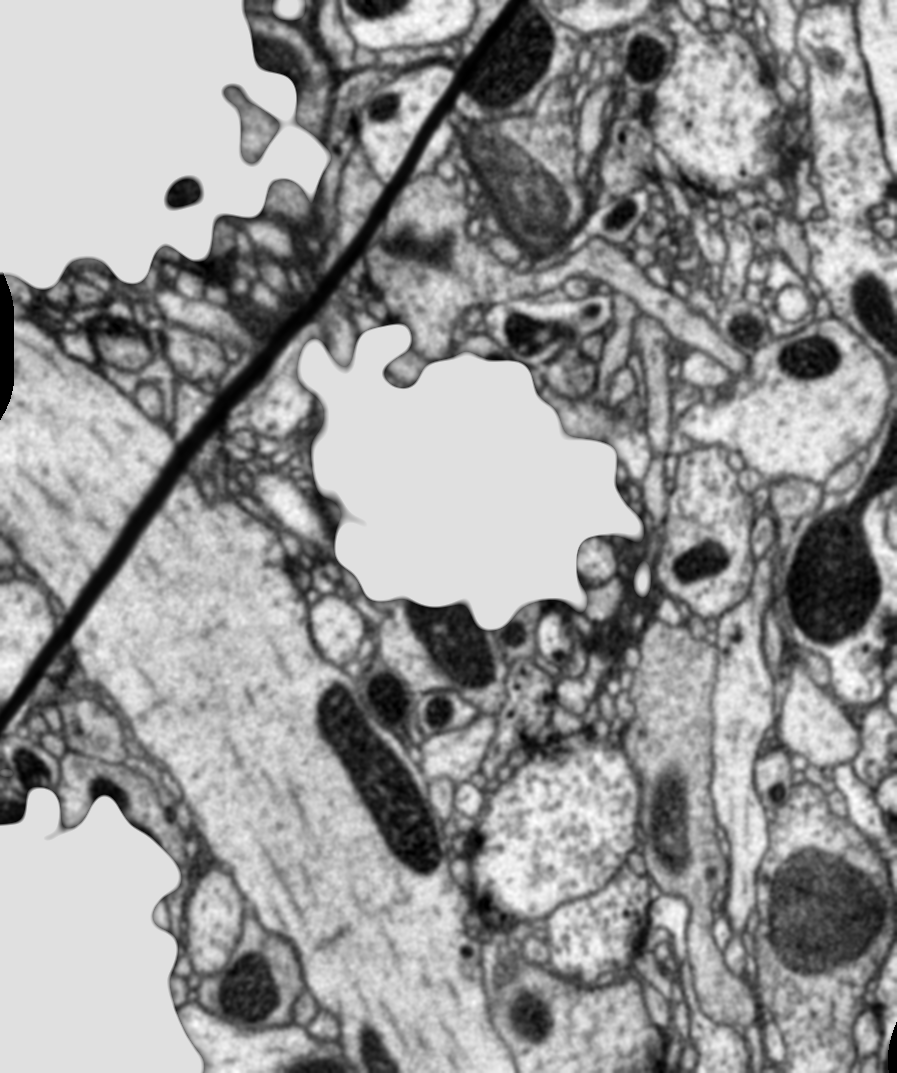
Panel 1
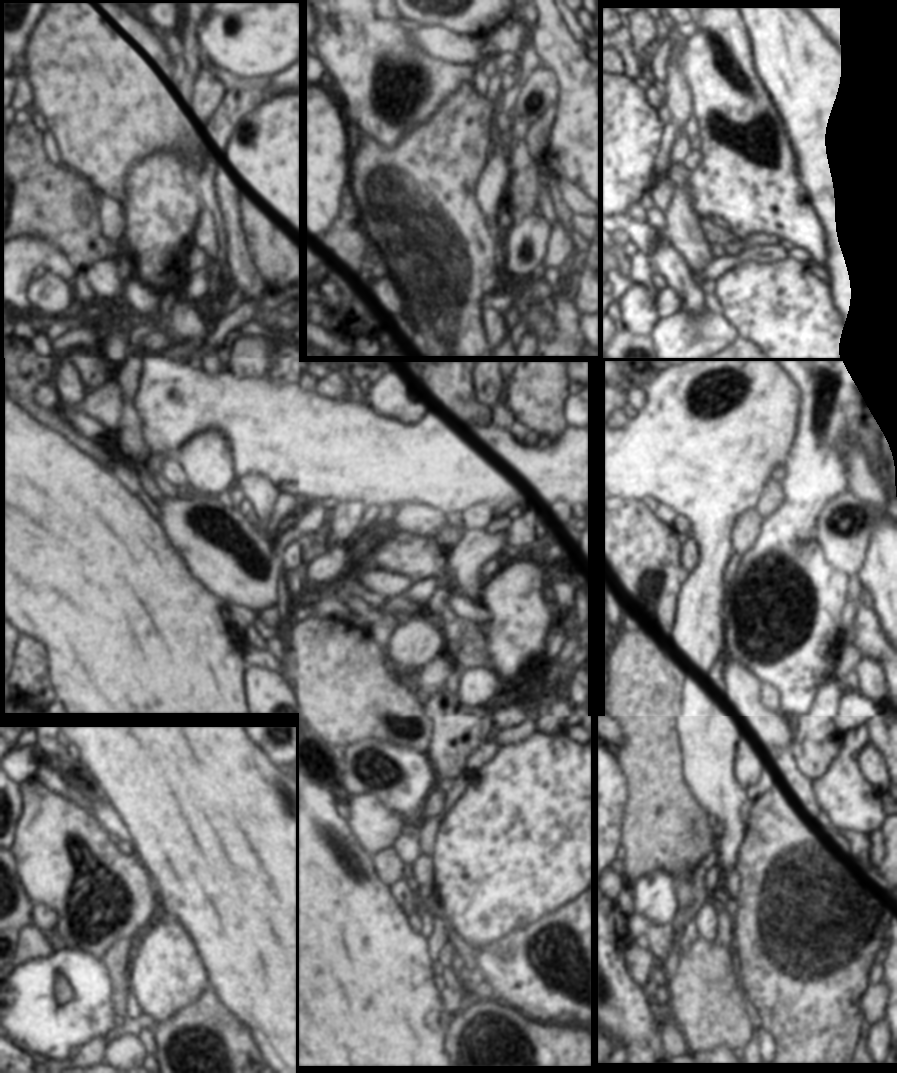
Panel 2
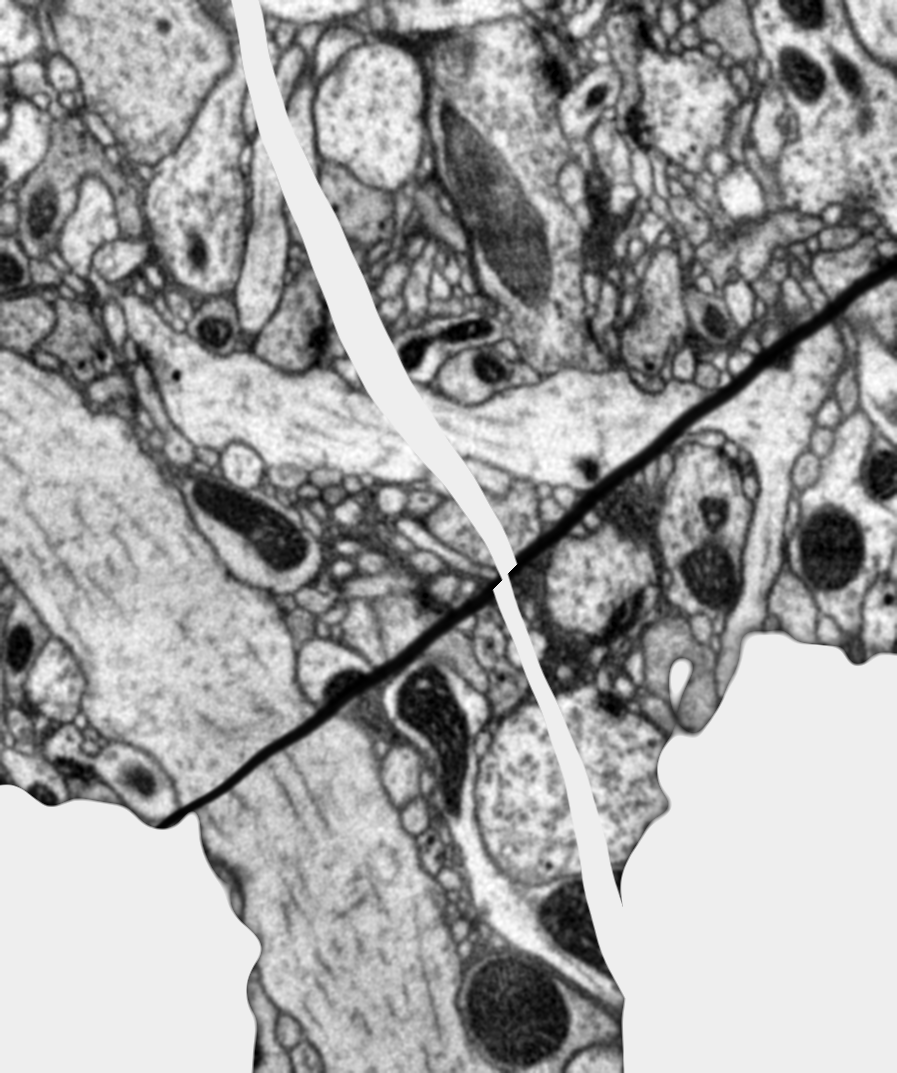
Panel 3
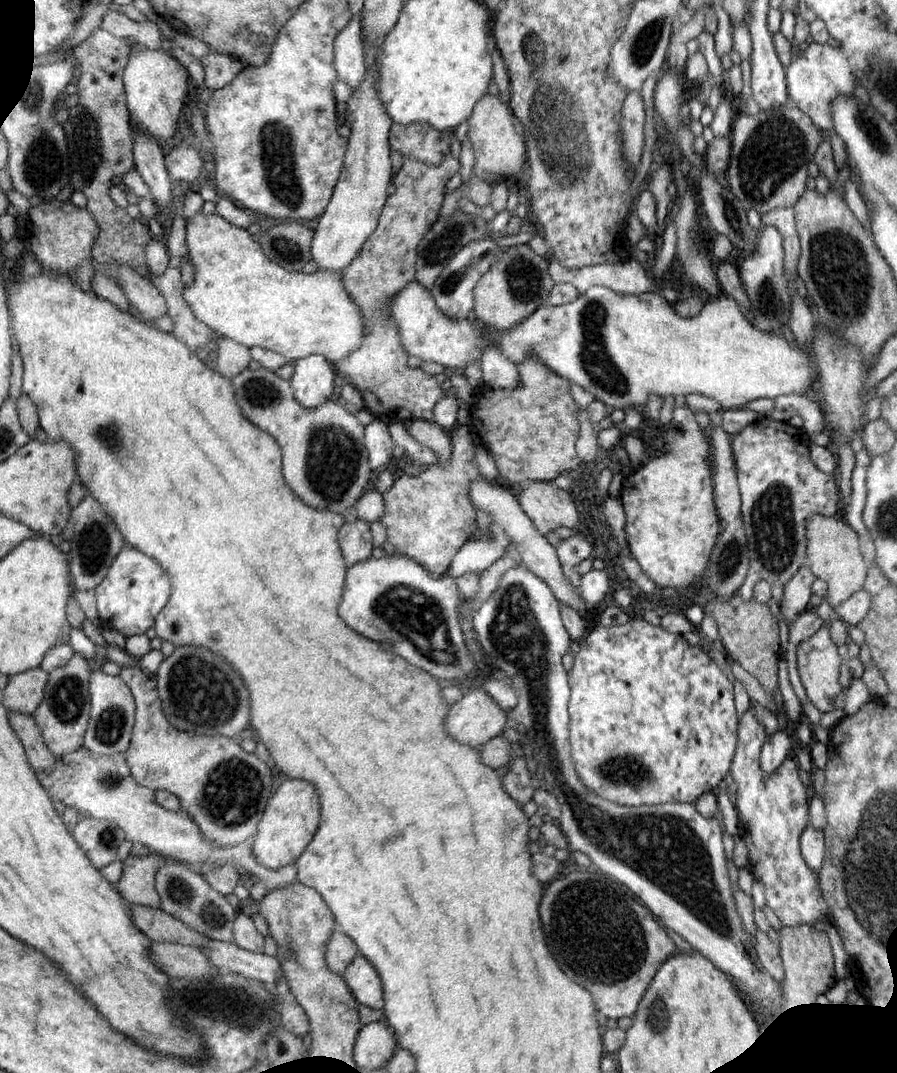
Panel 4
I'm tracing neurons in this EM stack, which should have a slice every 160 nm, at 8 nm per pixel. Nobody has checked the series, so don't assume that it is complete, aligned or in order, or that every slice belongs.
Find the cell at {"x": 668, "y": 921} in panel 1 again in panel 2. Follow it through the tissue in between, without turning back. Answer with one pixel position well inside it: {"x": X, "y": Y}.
{"x": 655, "y": 895}

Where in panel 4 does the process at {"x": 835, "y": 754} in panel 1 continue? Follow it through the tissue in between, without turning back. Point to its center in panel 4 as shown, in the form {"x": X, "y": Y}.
{"x": 833, "y": 551}

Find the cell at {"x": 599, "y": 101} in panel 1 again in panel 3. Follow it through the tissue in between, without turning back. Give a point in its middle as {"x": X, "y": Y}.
{"x": 574, "y": 181}

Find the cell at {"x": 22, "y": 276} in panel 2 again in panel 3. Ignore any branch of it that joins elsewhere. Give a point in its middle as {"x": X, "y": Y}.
{"x": 95, "y": 223}

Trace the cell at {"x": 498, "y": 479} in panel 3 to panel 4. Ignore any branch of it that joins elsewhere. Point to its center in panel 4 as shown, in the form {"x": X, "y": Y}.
{"x": 498, "y": 373}

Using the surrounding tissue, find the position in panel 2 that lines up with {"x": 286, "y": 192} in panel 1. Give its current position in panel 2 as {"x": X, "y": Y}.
{"x": 190, "y": 201}

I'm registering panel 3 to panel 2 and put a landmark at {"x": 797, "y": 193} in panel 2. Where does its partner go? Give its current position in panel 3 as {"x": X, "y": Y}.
{"x": 896, "y": 175}

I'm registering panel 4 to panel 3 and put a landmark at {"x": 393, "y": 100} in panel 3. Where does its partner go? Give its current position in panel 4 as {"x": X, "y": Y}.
{"x": 471, "y": 44}

